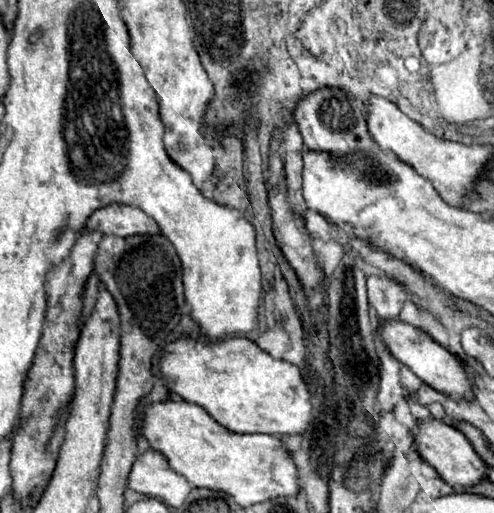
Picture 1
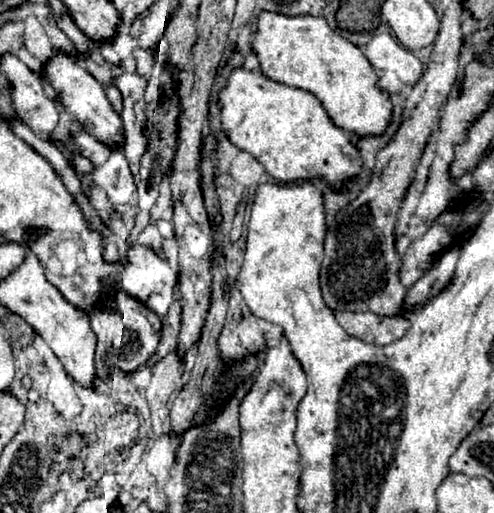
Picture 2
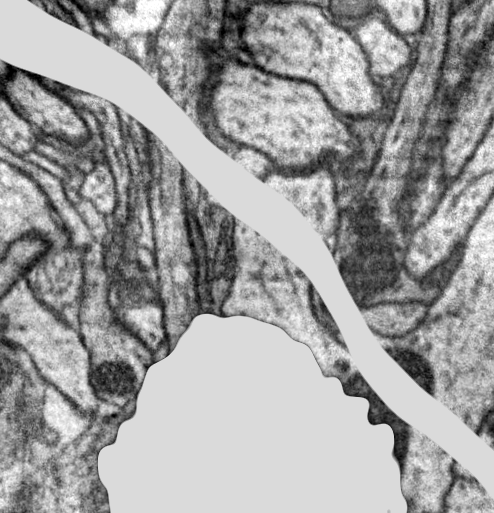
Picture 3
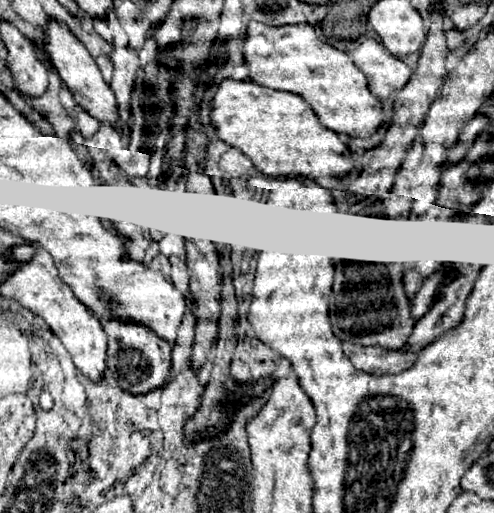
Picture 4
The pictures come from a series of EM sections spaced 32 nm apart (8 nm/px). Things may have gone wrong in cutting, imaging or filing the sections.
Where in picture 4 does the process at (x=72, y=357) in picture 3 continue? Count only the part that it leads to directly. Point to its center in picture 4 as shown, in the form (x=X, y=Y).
(x=37, y=285)

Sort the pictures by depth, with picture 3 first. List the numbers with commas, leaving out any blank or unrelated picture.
3, 2, 4, 1

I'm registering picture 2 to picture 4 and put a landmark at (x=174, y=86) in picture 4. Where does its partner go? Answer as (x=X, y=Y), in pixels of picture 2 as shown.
(x=187, y=82)

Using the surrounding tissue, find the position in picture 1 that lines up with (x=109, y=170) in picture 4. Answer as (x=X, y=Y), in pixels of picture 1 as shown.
(x=404, y=275)

